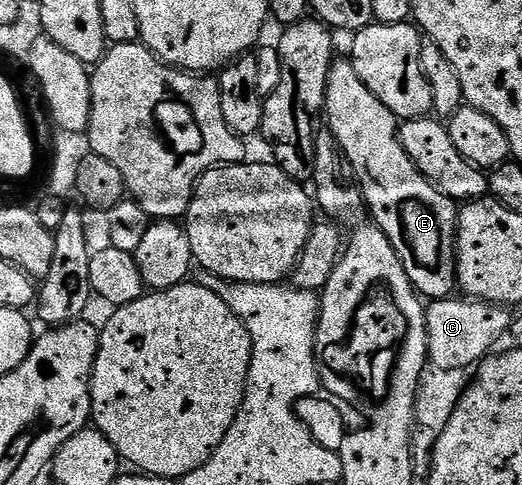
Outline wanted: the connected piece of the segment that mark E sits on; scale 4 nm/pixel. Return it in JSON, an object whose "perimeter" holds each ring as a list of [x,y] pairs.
{"perimeter":[[[339,58],[332,63],[329,82],[327,83],[327,103],[325,105],[326,127],[335,136],[341,146],[345,158],[353,166],[359,184],[363,187],[363,198],[367,205],[370,219],[389,238],[393,250],[397,250],[397,258],[401,258],[401,266],[405,266],[405,274],[409,274],[409,282],[415,287],[420,297],[428,301],[446,300],[457,288],[457,204],[445,194],[438,192],[413,166],[409,154],[399,141],[400,125],[393,115],[357,78],[357,70],[353,70],[350,59]]]}

